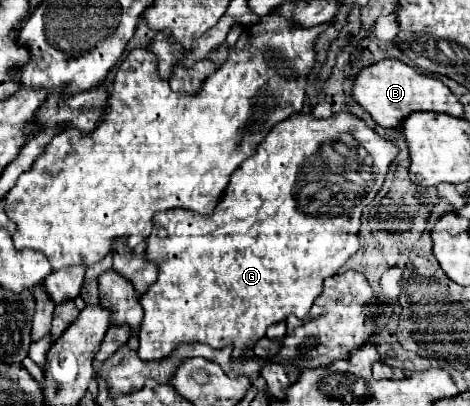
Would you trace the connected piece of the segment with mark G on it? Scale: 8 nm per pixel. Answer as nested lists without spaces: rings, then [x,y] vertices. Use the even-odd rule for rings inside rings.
[[[297,112],[297,114],[289,116],[287,120],[275,124],[271,128],[271,132],[265,136],[265,140],[255,148],[255,154],[251,158],[247,158],[233,172],[229,188],[213,214],[203,216],[203,214],[191,212],[191,210],[159,212],[159,216],[155,216],[155,228],[158,234],[147,238],[147,258],[155,260],[159,264],[159,278],[155,284],[151,284],[151,288],[145,294],[141,294],[141,306],[145,310],[145,316],[139,326],[139,334],[137,334],[139,336],[139,350],[137,350],[139,358],[141,360],[161,360],[163,356],[169,356],[179,344],[185,344],[185,342],[201,342],[201,344],[209,344],[211,348],[225,348],[227,344],[231,344],[233,356],[243,356],[253,348],[253,344],[259,338],[265,336],[265,330],[271,324],[285,320],[289,314],[295,314],[297,318],[305,318],[309,314],[313,300],[321,294],[323,280],[327,276],[337,274],[339,268],[361,248],[359,226],[361,226],[363,208],[369,206],[373,202],[373,198],[377,196],[377,192],[381,190],[381,186],[385,182],[385,174],[397,154],[399,154],[399,148],[393,142],[381,138],[375,130],[371,130],[365,124],[365,120],[357,118],[355,114],[339,112],[329,118],[315,118],[313,114]],[[337,144],[349,144],[349,148],[357,146],[357,154],[353,152],[353,154],[345,156],[345,152],[341,152],[337,148]]]

